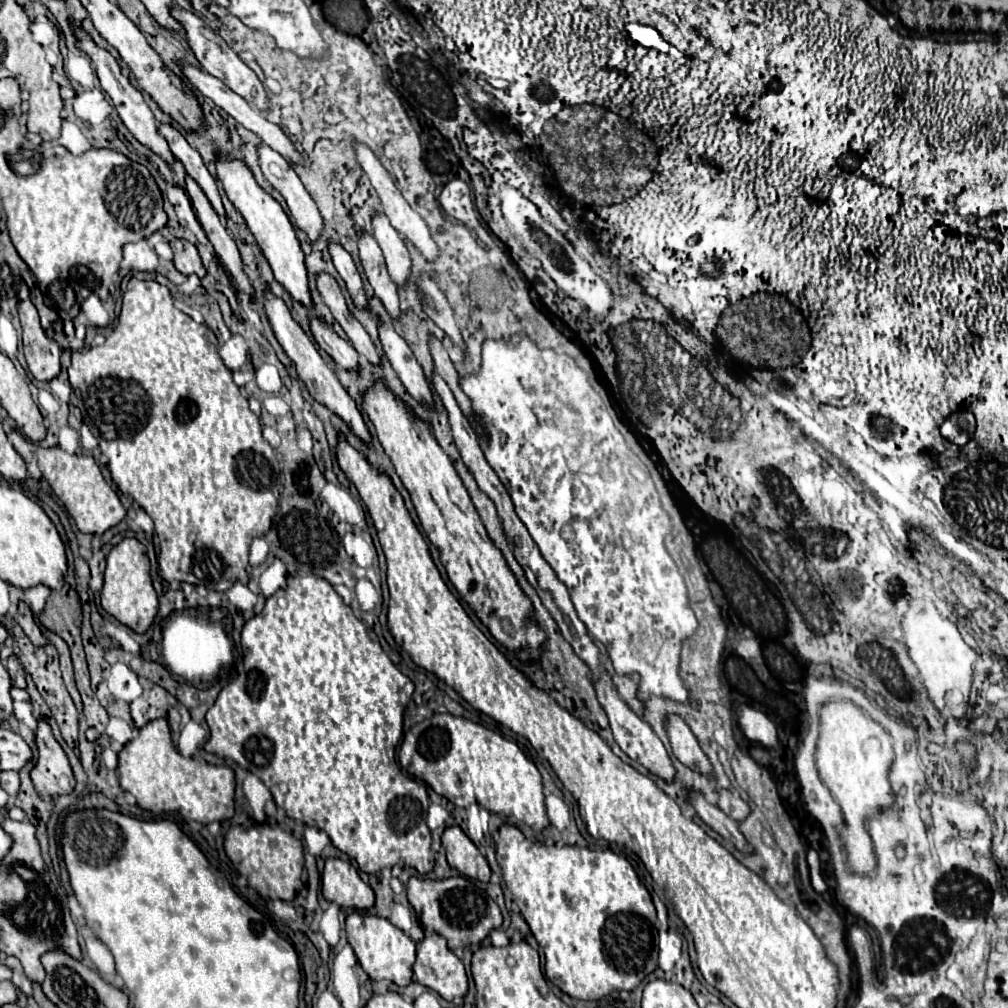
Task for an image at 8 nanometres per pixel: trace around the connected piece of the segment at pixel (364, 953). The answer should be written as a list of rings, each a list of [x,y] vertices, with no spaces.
[[[352,911],[346,917],[346,933],[348,933],[348,943],[354,949],[362,969],[370,975],[372,981],[392,981],[400,987],[408,985],[412,981],[412,965],[416,957],[416,943],[398,927],[394,927],[388,919],[370,915],[364,911]]]

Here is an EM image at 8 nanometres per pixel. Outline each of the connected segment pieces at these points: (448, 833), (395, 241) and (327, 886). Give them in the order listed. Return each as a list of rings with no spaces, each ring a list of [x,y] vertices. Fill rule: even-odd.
[[[446,827],[446,831],[442,833],[442,845],[444,849],[452,847],[454,867],[462,875],[478,881],[490,881],[488,861],[480,855],[478,847],[468,839],[468,835],[460,827]]]
[[[376,213],[372,217],[372,233],[374,233],[374,239],[378,241],[378,245],[384,253],[384,259],[386,259],[388,273],[390,273],[392,281],[396,285],[406,283],[408,273],[410,273],[408,249],[404,245],[404,239],[390,225],[390,221],[388,221],[388,217],[384,217],[384,213]]]
[[[338,857],[326,859],[322,871],[322,895],[340,905],[350,909],[370,909],[374,907],[374,891],[366,885],[356,867],[348,861]]]

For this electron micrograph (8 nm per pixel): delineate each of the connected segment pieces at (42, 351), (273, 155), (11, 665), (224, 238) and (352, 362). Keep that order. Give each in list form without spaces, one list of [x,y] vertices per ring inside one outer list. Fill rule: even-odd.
[[[30,299],[18,302],[18,315],[20,315],[22,331],[24,331],[21,339],[30,373],[38,381],[54,379],[61,371],[60,345],[46,337],[38,319],[38,311]]]
[[[264,143],[258,145],[258,161],[268,183],[278,189],[286,199],[296,225],[306,231],[312,241],[316,241],[322,233],[322,217],[310,193],[304,189],[300,177],[296,175],[294,167],[280,153]]]
[[[12,655],[12,657],[8,659],[8,673],[10,673],[10,677],[12,677],[12,685],[14,685],[14,687],[26,689],[26,673],[24,673],[24,669],[22,669],[22,665],[20,665],[20,661],[18,661],[16,655]]]
[[[190,175],[184,177],[184,191],[190,195],[192,207],[194,207],[196,215],[198,215],[200,225],[204,227],[204,231],[206,231],[206,235],[208,235],[214,251],[216,251],[216,255],[224,261],[224,265],[234,275],[238,289],[242,289],[244,293],[252,295],[254,289],[252,289],[246,273],[242,271],[242,259],[240,259],[240,253],[238,253],[238,247],[236,247],[234,239],[226,231],[224,223],[218,219],[218,215],[212,209],[212,205],[208,201],[208,197],[204,195],[204,191],[198,187],[198,183]]]
[[[312,317],[310,329],[312,329],[312,335],[318,341],[318,345],[336,361],[338,367],[358,369],[358,351],[352,347],[350,341],[342,339],[326,319]]]

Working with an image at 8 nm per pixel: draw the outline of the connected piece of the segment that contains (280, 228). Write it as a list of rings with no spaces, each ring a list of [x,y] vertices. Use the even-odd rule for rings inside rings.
[[[216,153],[216,175],[222,181],[228,199],[242,213],[244,221],[248,223],[248,229],[256,237],[264,257],[268,259],[268,263],[274,271],[276,281],[280,285],[284,285],[284,289],[292,295],[292,299],[308,305],[310,303],[310,291],[308,291],[308,273],[306,273],[306,265],[304,265],[304,253],[302,253],[300,241],[294,233],[294,227],[292,227],[288,215],[284,213],[284,209],[280,207],[280,203],[276,199],[272,199],[256,183],[250,167],[242,159],[224,159],[220,153]]]

